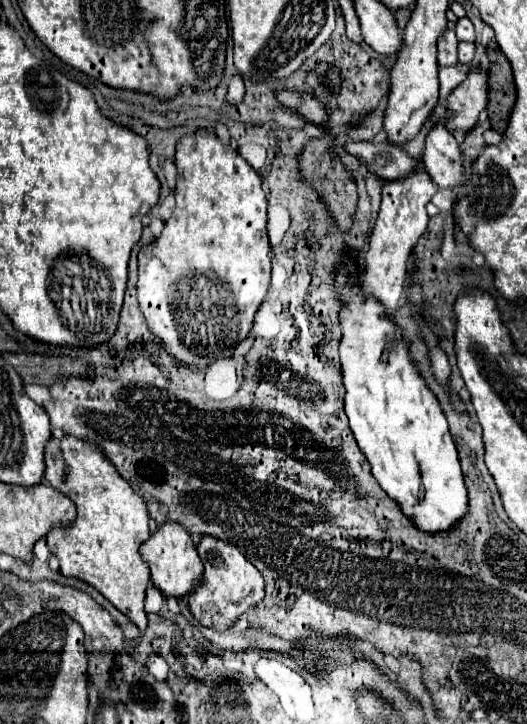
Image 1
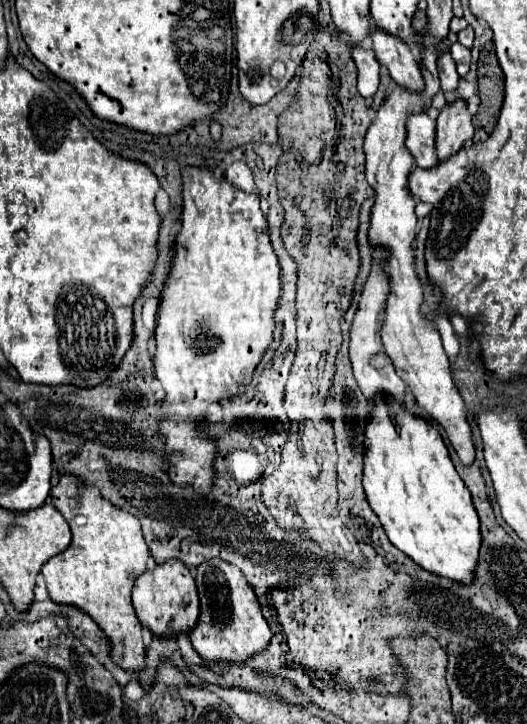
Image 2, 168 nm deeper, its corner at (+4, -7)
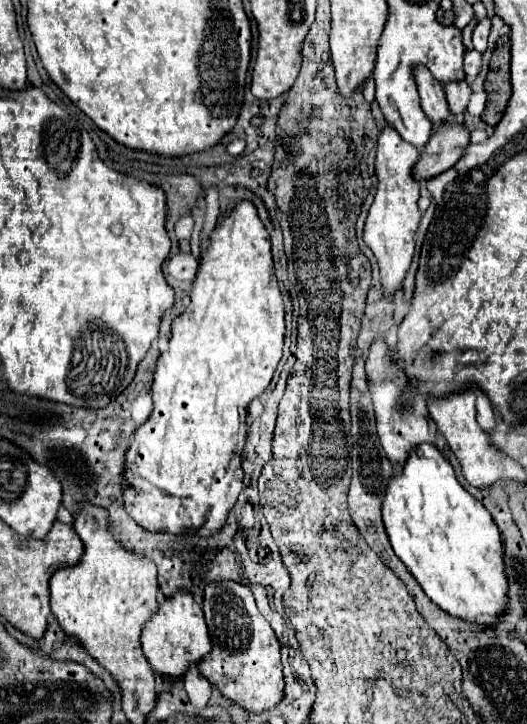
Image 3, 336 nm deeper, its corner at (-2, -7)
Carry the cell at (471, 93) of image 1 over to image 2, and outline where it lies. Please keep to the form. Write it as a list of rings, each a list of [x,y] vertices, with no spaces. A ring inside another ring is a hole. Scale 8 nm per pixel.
[[[464,99],[446,103],[436,121],[436,151],[438,159],[444,161],[450,155],[458,153],[462,145],[474,137],[472,115]]]

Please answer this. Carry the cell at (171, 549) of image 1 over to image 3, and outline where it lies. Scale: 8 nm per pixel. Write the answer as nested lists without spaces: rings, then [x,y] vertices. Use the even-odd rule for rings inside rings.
[[[178,591],[176,595],[162,601],[158,613],[144,625],[142,631],[142,651],[148,659],[152,671],[166,679],[168,683],[176,683],[184,679],[190,665],[198,665],[204,655],[212,649],[202,607],[192,599],[190,593]]]

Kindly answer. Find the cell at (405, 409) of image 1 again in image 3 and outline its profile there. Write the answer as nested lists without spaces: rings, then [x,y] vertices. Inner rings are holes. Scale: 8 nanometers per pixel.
[[[422,443],[410,453],[404,471],[388,483],[382,513],[394,553],[432,603],[482,629],[492,629],[500,621],[508,611],[508,577],[500,531],[486,507],[458,483],[440,449]]]

